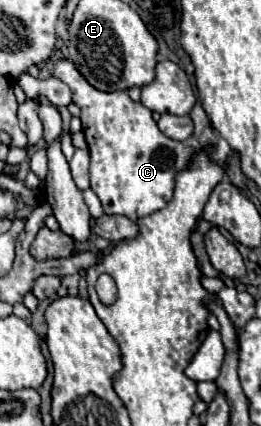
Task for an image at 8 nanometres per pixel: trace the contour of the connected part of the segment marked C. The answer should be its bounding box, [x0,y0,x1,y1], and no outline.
[53,61,199,221]

